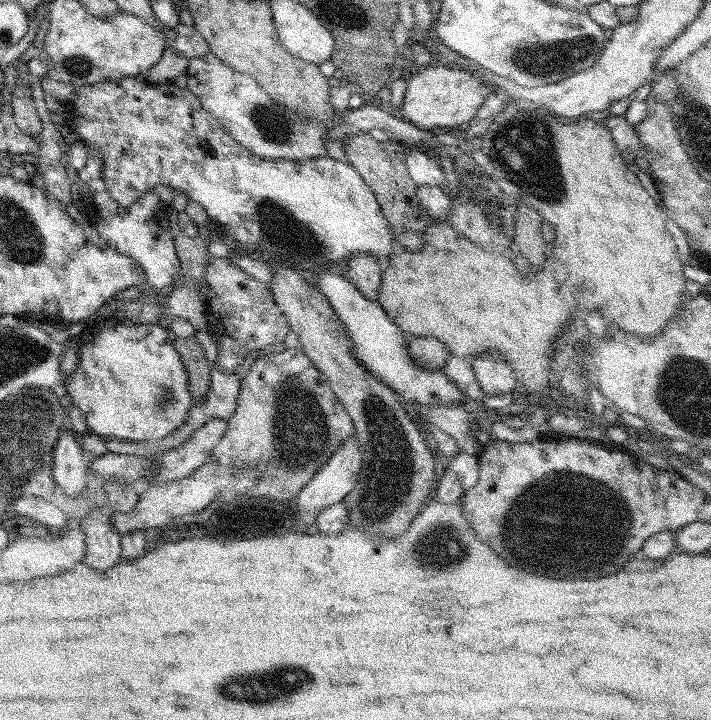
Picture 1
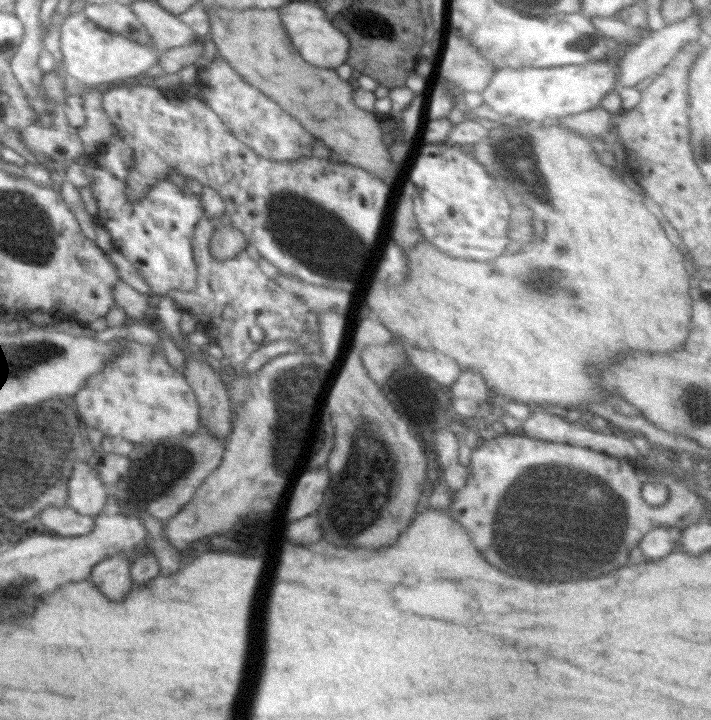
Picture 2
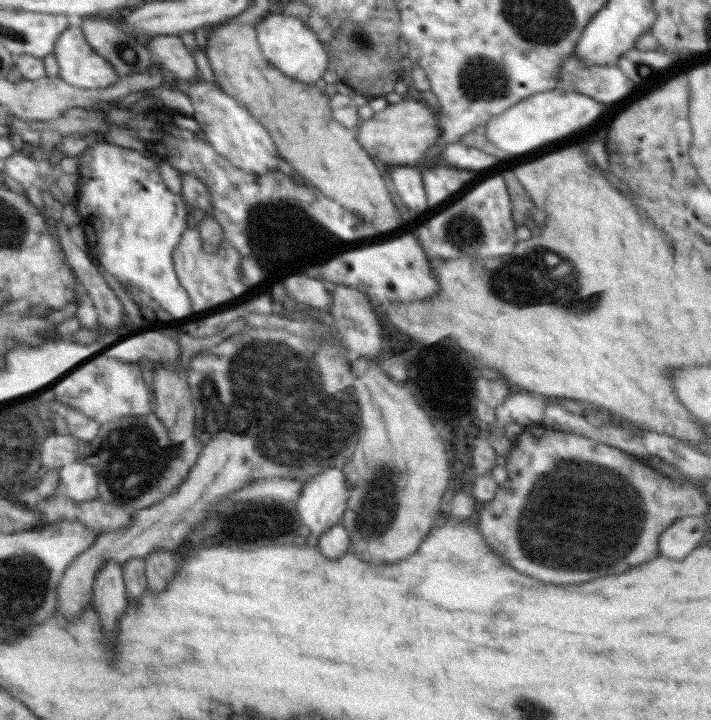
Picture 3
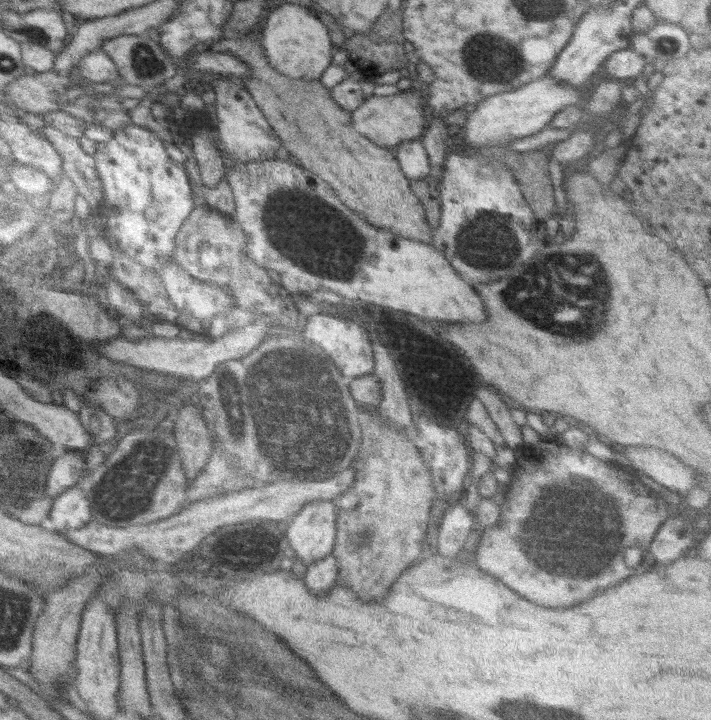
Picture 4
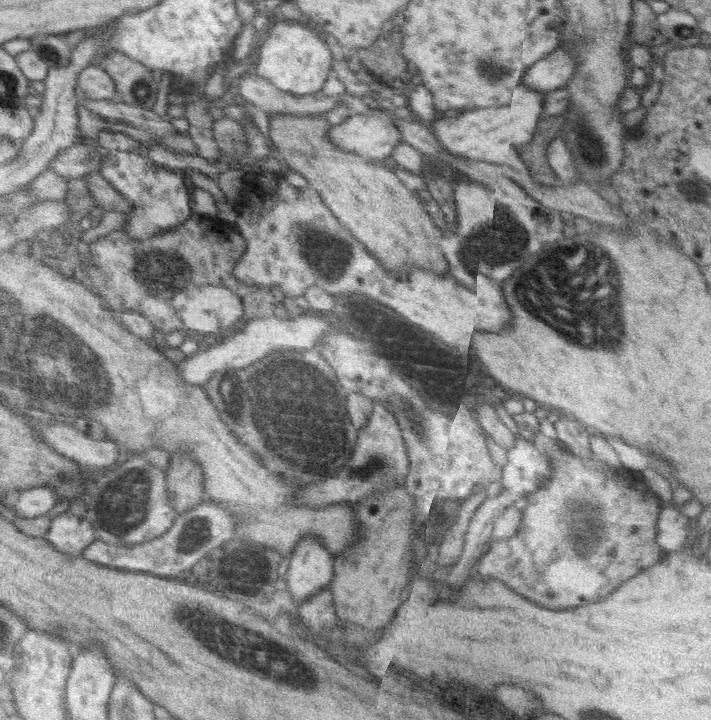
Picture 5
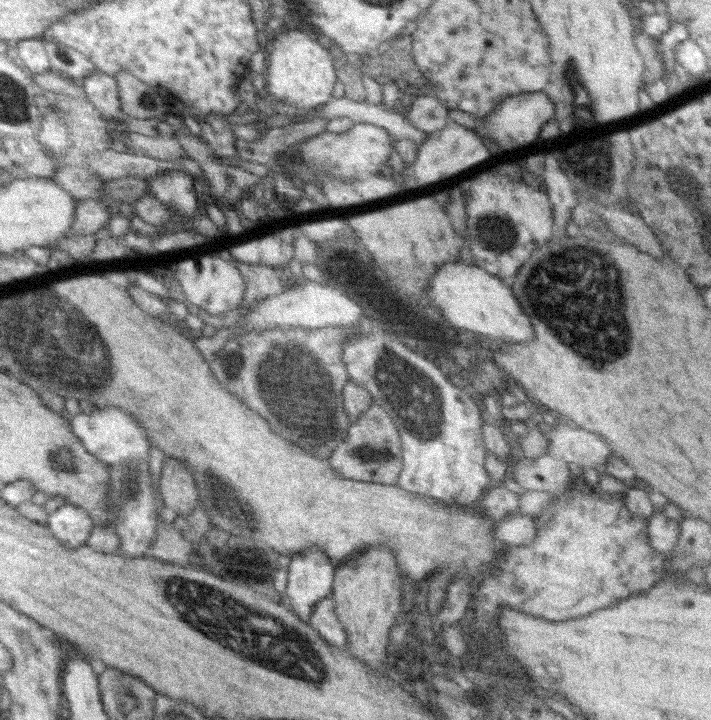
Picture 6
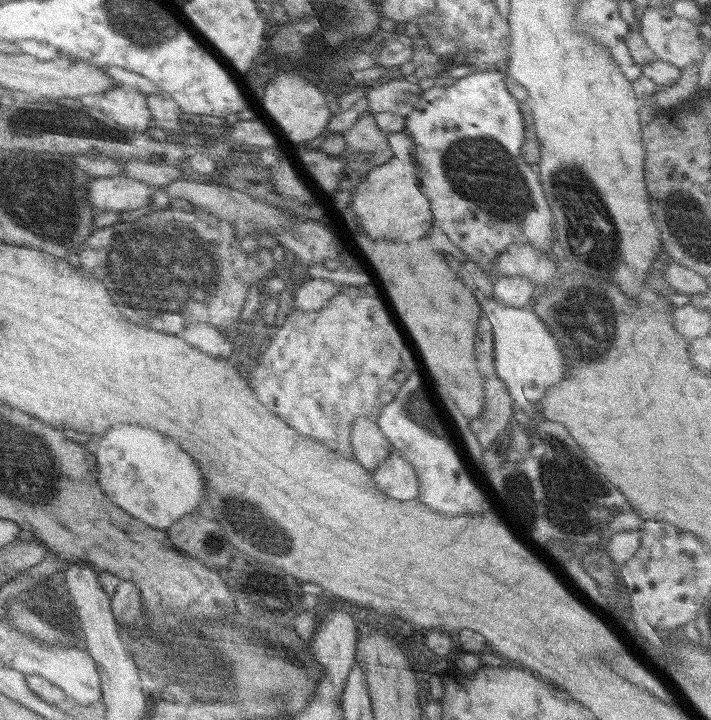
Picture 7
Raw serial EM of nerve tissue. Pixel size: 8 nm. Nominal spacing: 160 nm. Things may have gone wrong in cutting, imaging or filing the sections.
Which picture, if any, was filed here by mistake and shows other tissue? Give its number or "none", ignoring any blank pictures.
none

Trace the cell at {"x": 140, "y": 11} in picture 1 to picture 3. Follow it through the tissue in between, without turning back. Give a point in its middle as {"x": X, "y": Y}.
{"x": 170, "y": 51}

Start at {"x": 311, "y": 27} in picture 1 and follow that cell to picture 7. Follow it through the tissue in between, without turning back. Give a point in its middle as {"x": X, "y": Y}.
{"x": 292, "y": 109}

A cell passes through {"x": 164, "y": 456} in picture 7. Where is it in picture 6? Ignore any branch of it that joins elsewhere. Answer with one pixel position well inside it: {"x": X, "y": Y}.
{"x": 114, "y": 436}

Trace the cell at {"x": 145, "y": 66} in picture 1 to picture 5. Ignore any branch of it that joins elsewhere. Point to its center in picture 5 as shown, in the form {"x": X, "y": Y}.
{"x": 98, "y": 85}

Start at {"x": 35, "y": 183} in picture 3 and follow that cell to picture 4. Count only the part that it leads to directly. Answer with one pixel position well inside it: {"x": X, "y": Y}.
{"x": 29, "y": 148}

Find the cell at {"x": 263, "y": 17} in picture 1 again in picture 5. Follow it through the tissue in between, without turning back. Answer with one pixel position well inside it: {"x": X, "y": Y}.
{"x": 368, "y": 199}

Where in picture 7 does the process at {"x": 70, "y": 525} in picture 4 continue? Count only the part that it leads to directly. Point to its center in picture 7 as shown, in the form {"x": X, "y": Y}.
{"x": 119, "y": 676}

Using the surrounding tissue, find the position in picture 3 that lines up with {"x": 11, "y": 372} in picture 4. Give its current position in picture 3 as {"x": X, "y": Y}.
{"x": 5, "y": 389}

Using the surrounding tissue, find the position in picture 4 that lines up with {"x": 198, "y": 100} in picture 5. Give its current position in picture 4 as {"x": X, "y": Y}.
{"x": 200, "y": 90}

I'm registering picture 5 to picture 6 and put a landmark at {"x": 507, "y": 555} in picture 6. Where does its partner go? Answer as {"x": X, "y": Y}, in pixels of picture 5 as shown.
{"x": 511, "y": 552}

